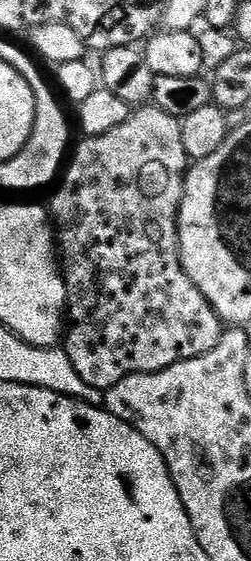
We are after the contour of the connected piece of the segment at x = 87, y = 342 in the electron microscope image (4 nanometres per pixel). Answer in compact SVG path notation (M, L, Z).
M144 105L133 110L132 116L122 125L110 129L110 133L90 135L81 138L81 143L74 147L74 154L55 188L56 196L50 202L50 219L54 224L54 238L58 244L58 259L64 272L64 284L68 290L68 305L66 308L66 350L74 369L78 369L78 377L86 381L86 385L94 385L100 392L118 385L131 375L141 375L151 371L161 371L183 359L202 357L210 353L220 344L226 327L220 314L212 307L210 301L202 293L180 260L180 206L184 200L184 181L190 170L190 160L186 153L186 145L182 145L181 120L171 115L163 106L152 107Z

